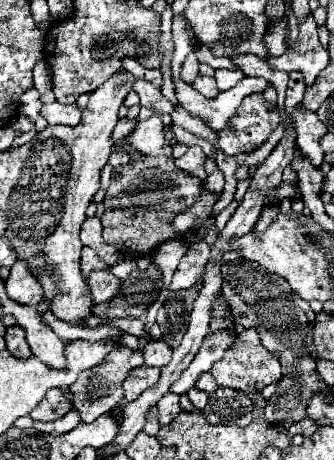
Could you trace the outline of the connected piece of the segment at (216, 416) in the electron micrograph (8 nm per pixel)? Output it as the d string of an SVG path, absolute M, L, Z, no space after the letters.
M220 387L208 399L208 405L202 409L204 417L212 425L238 425L244 427L252 421L252 399L230 387Z

